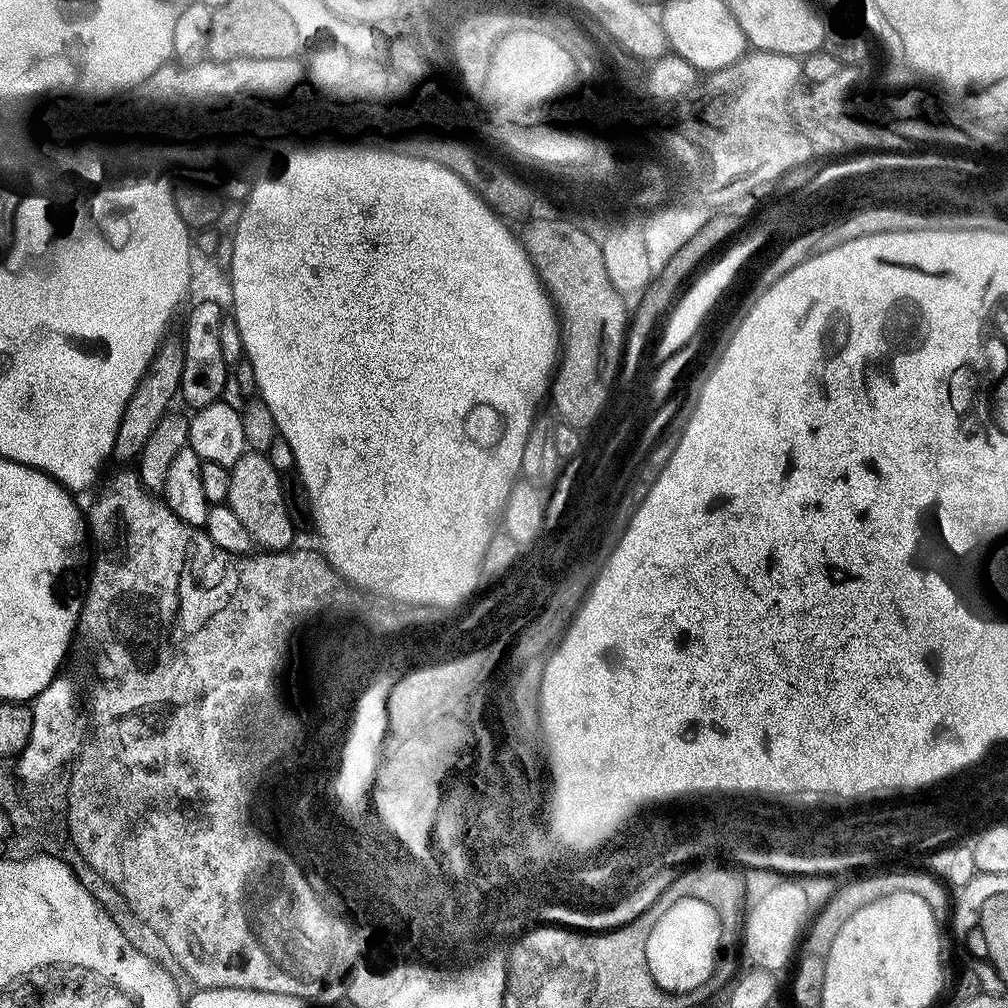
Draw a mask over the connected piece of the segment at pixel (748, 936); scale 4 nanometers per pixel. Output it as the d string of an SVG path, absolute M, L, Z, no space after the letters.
M799 883L771 885L760 899L758 906L747 909L742 921L742 948L748 951L751 963L758 968L765 968L773 974L779 973L779 968L789 967L798 945L806 931L806 925L810 920L810 909L806 898L802 894Z

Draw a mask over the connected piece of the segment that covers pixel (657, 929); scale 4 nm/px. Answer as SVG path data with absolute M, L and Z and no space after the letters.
M682 898L654 922L650 939L646 942L646 962L657 986L669 994L688 994L703 989L716 969L716 962L722 952L720 919L715 910L698 898Z

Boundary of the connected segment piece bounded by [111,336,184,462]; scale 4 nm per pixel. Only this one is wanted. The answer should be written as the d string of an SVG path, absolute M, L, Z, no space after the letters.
M174 336L167 337L160 344L123 412L122 422L119 424L115 444L112 447L113 461L135 461L139 457L146 439L150 438L151 431L155 426L158 426L161 418L167 415L168 406L179 393L181 375L183 374L183 358L183 343L177 337L176 339Z

